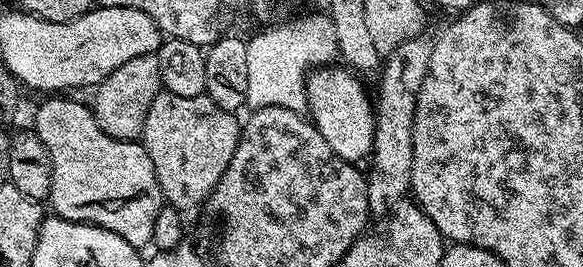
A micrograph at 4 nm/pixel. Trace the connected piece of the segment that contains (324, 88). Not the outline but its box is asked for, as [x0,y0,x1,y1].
[305,64,375,164]

